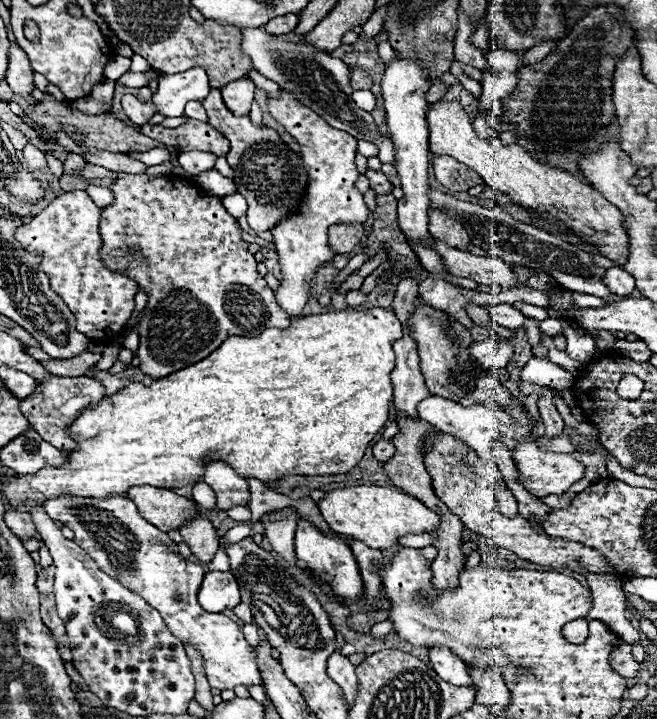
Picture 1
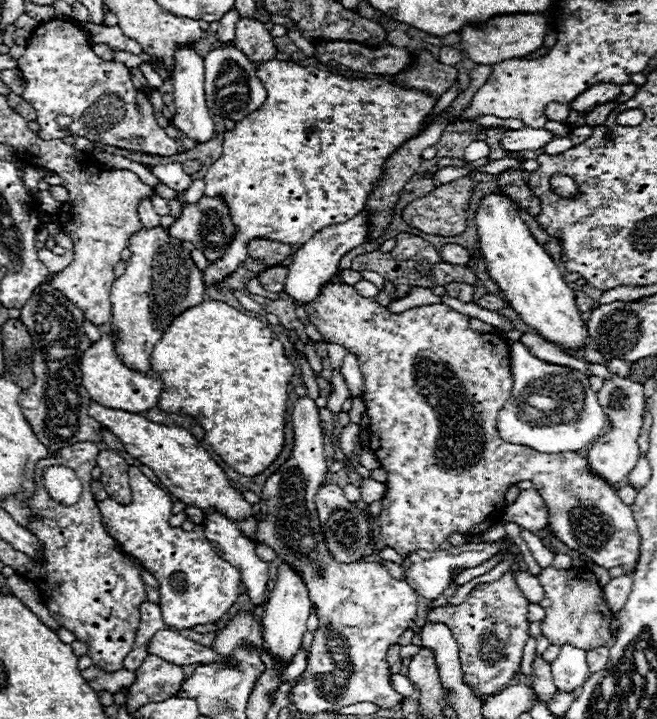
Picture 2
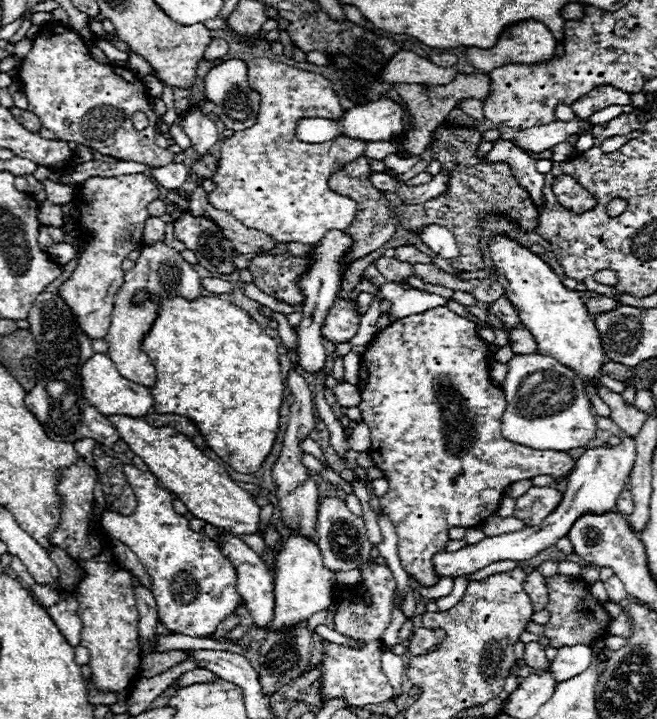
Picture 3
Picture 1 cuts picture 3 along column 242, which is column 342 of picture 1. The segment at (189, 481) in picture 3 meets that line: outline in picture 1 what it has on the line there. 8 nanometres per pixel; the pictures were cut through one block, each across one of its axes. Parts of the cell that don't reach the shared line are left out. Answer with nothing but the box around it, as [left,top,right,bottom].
[318,486,440,550]

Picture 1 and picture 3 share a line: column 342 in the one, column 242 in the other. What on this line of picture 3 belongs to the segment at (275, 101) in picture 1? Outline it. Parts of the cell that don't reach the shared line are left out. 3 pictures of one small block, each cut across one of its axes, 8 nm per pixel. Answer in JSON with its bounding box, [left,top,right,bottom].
[208,58,366,244]

